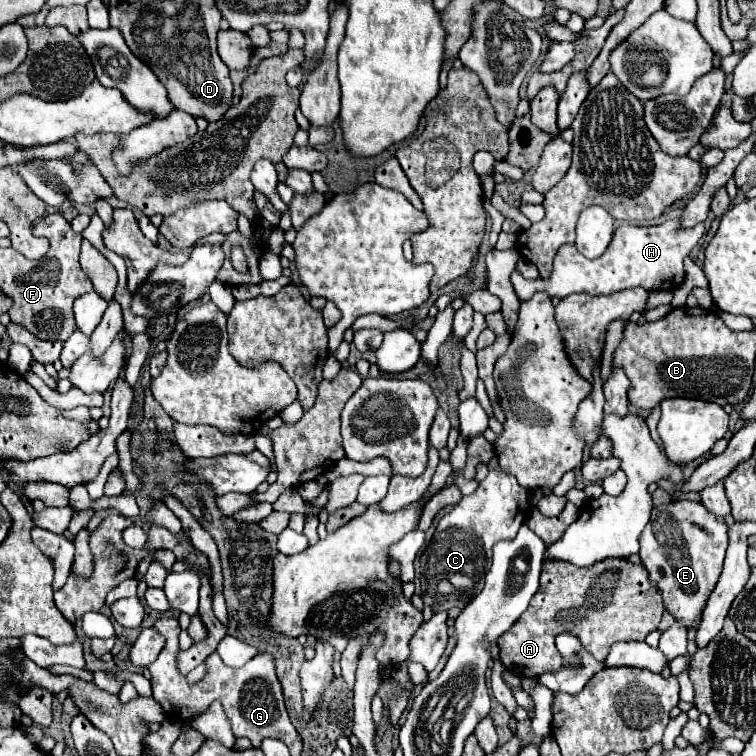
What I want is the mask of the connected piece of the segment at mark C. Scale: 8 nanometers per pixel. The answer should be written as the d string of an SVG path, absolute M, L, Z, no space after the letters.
M496 457L488 463L488 469L488 477L478 489L472 495L462 497L462 501L440 519L432 541L420 557L424 621L432 617L434 605L458 603L458 607L464 607L470 603L484 587L484 575L492 563L494 541L512 539L530 515L530 491L520 487L512 475L504 473Z

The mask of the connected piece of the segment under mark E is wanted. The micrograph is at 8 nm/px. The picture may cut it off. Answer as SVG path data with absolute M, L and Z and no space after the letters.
M672 501L670 507L658 505L652 509L650 525L652 529L644 529L640 535L642 565L662 591L664 605L674 613L676 619L690 627L694 619L698 619L720 577L728 547L728 527L708 513L698 501Z

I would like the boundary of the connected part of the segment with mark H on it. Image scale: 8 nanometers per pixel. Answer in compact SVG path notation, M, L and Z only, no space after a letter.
M682 217L668 219L666 223L654 227L622 225L616 229L606 253L598 259L586 259L574 243L566 243L560 247L554 259L552 275L548 279L526 279L518 269L514 269L510 279L520 301L530 299L536 291L546 291L556 299L564 299L572 293L612 295L630 287L642 287L646 291L676 291L686 277L684 259L690 255L702 235L704 223L684 229Z

